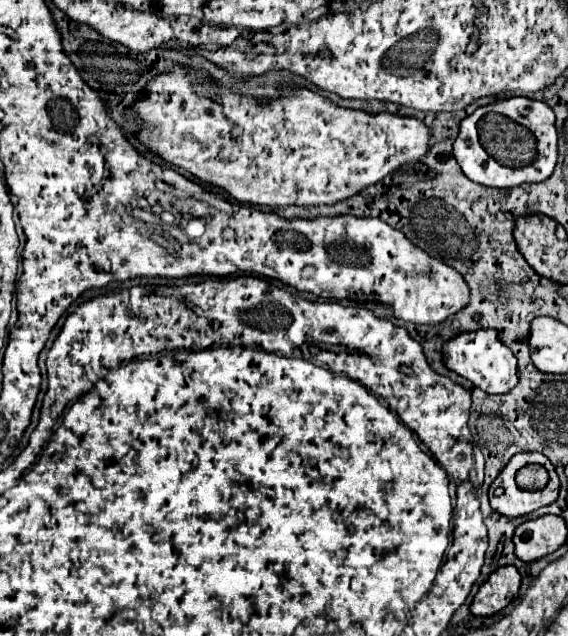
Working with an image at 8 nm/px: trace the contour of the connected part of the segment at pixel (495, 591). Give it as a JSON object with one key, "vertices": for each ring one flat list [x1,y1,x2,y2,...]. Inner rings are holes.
{"vertices":[[501,566,497,568,479,588,479,592,473,598,471,614,475,616,491,616,499,610,503,610,507,604,513,602,513,598,519,594,521,576,515,566]]}

